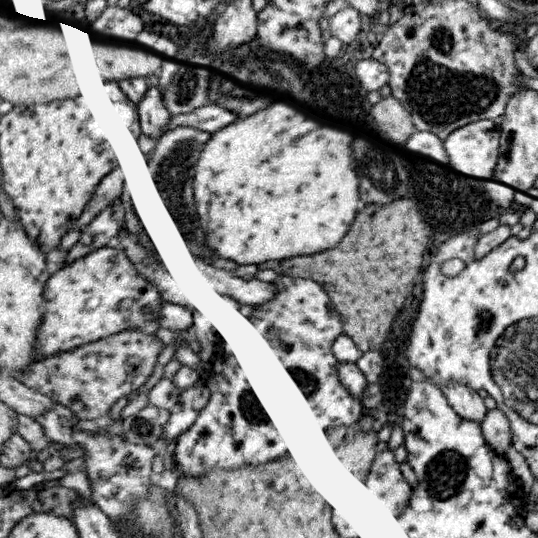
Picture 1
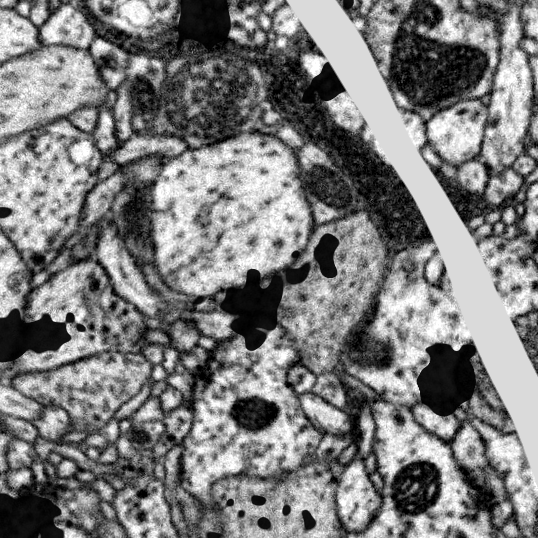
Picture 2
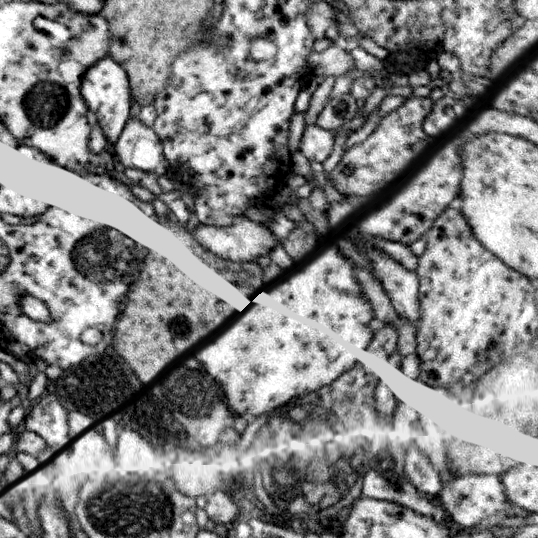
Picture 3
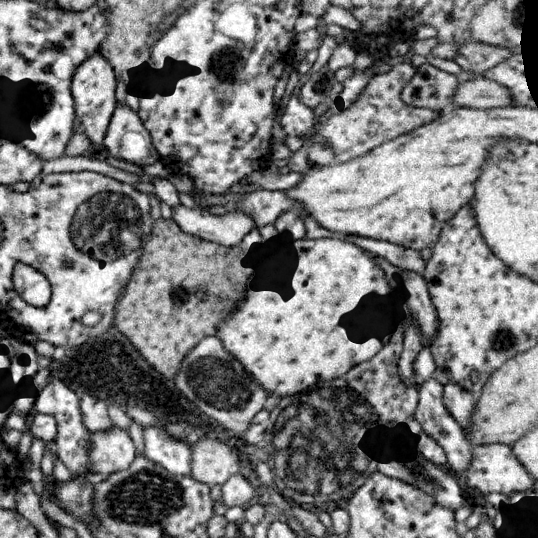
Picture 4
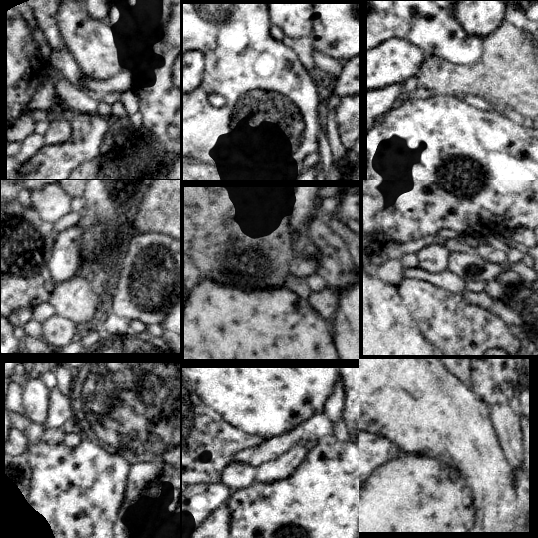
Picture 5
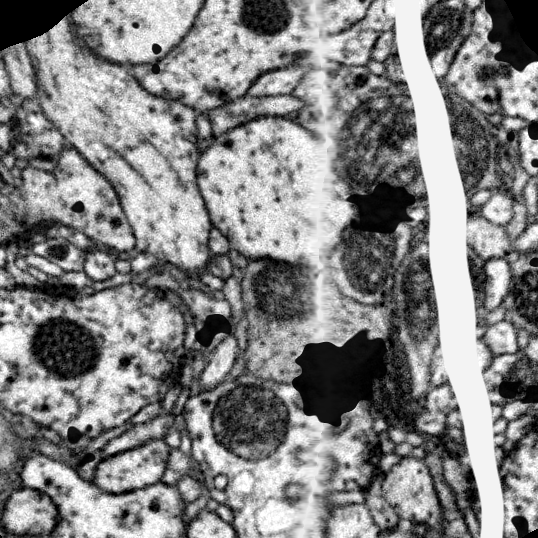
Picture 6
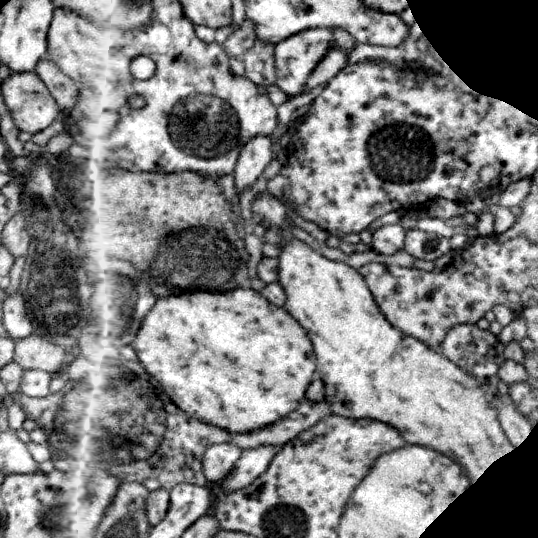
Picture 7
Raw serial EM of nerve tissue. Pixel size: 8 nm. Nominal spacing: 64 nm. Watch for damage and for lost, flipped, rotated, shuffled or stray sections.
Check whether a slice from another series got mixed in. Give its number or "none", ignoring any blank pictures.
none

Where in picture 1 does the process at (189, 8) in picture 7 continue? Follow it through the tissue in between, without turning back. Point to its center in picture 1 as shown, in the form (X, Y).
(468, 404)

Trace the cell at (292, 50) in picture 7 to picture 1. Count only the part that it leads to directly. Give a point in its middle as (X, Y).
(387, 496)

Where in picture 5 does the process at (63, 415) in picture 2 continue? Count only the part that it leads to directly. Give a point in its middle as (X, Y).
(494, 376)

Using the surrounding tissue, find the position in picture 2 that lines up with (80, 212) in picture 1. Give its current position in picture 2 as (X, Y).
(67, 226)

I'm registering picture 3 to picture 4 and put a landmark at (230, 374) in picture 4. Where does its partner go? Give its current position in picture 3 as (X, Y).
(205, 385)

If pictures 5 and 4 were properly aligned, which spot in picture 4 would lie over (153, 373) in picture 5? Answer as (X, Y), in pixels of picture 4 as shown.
(302, 417)

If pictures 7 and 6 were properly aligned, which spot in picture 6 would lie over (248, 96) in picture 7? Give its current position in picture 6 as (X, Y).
(197, 438)

